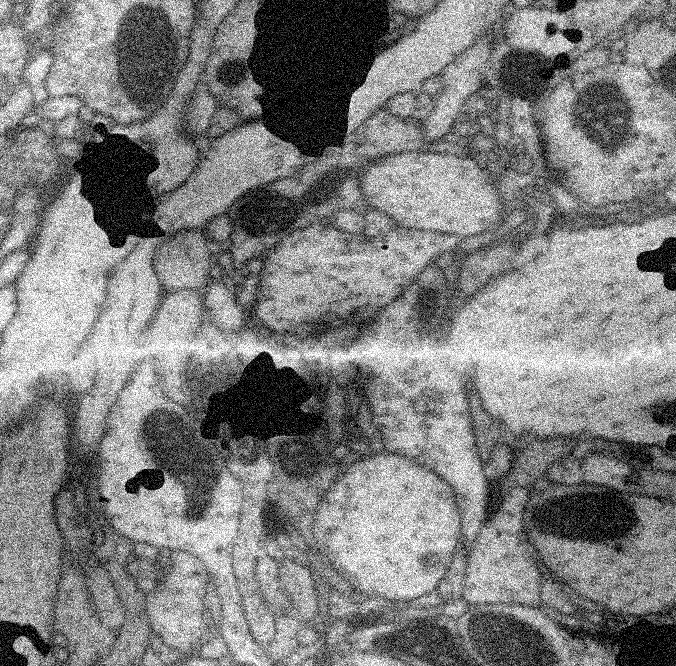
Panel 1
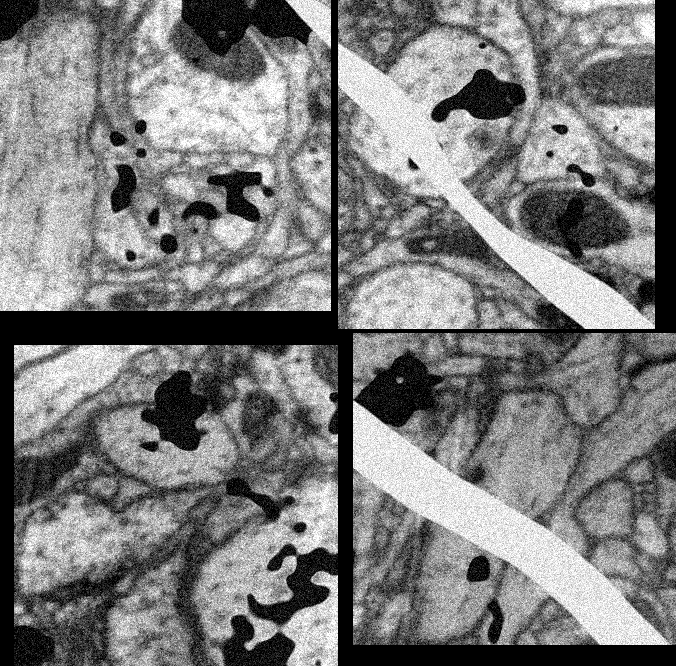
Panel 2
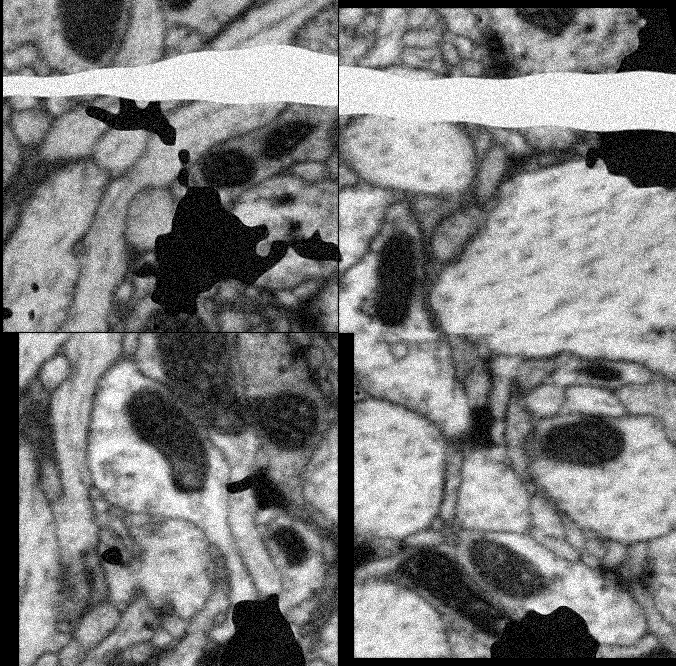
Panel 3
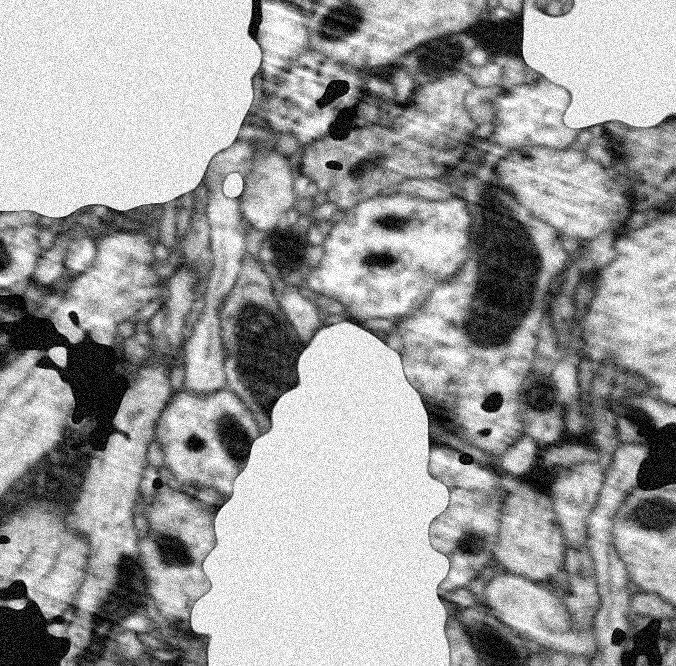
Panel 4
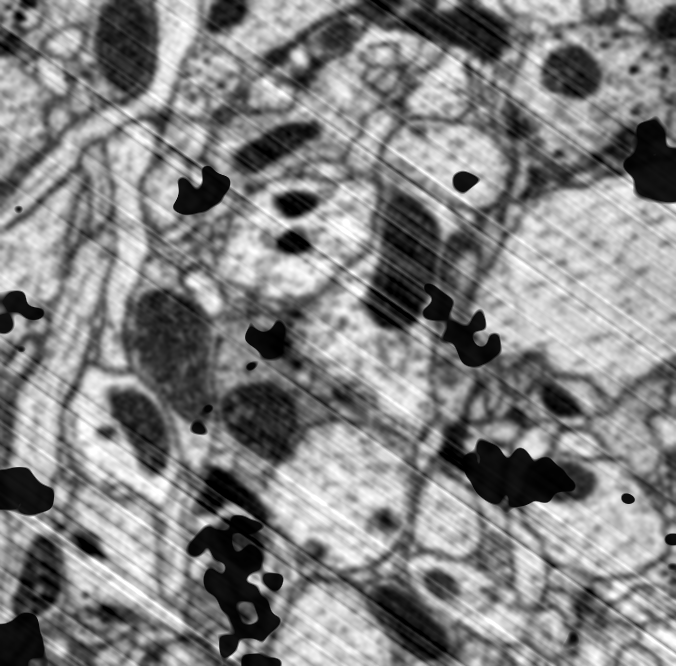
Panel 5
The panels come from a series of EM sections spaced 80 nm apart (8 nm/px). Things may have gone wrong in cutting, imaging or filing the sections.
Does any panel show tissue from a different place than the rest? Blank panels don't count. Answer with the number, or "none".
none

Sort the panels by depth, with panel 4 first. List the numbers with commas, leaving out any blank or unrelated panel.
4, 5, 3, 1, 2

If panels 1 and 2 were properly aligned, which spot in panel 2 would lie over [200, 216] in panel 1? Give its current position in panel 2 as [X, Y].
[623, 458]

